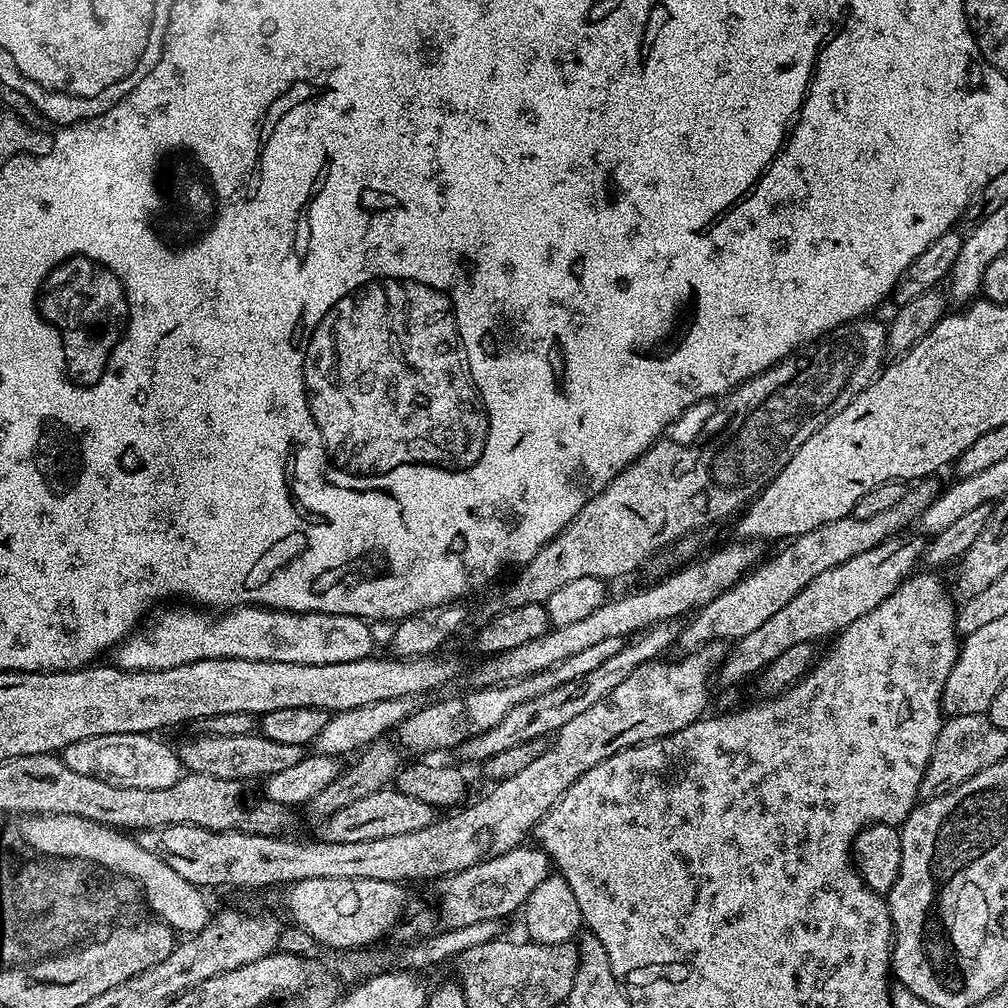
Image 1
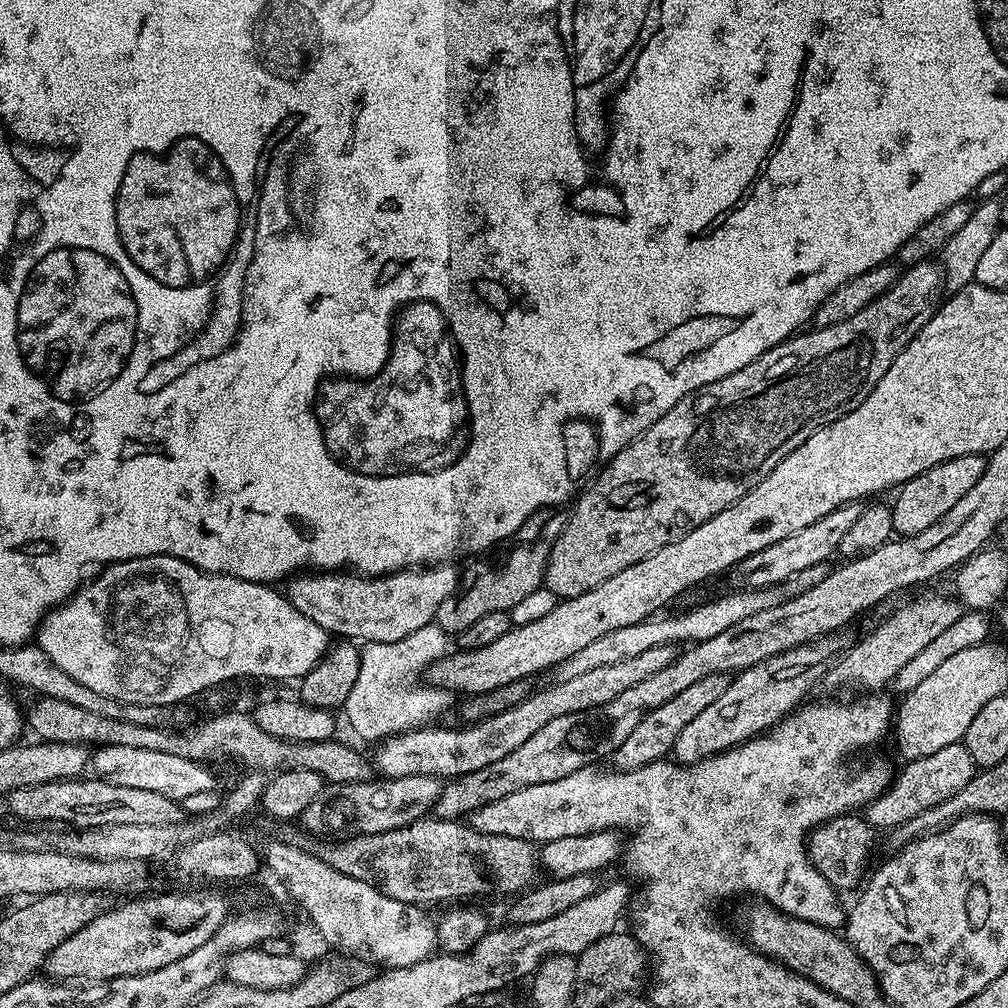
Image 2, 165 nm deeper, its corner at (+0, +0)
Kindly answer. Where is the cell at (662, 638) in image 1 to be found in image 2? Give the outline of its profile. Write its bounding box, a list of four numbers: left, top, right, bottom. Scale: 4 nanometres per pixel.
[734,502,861,588]

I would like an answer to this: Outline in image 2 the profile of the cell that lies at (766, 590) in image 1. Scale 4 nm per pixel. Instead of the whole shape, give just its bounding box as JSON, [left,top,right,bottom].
[375,645,677,780]

